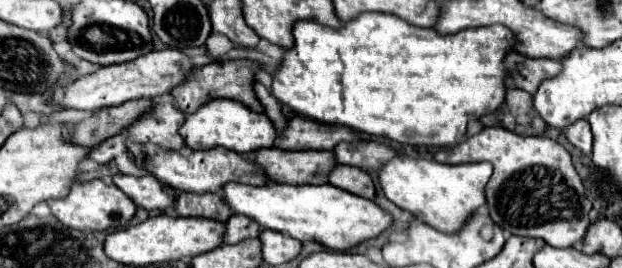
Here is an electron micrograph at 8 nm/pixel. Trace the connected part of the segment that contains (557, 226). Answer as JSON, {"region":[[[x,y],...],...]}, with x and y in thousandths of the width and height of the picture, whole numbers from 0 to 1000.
{"region":[[[780,474],[773,496],[754,511],[751,526],[732,549],[706,556],[699,571],[699,601],[728,616],[751,601],[786,601],[793,616],[793,660],[786,668],[780,705],[783,765],[793,825],[818,877],[876,892],[886,922],[921,922],[928,899],[937,892],[950,832],[947,825],[950,750],[941,728],[941,690],[921,623],[918,578],[905,541],[899,541],[883,511],[838,511],[809,474]]]}

